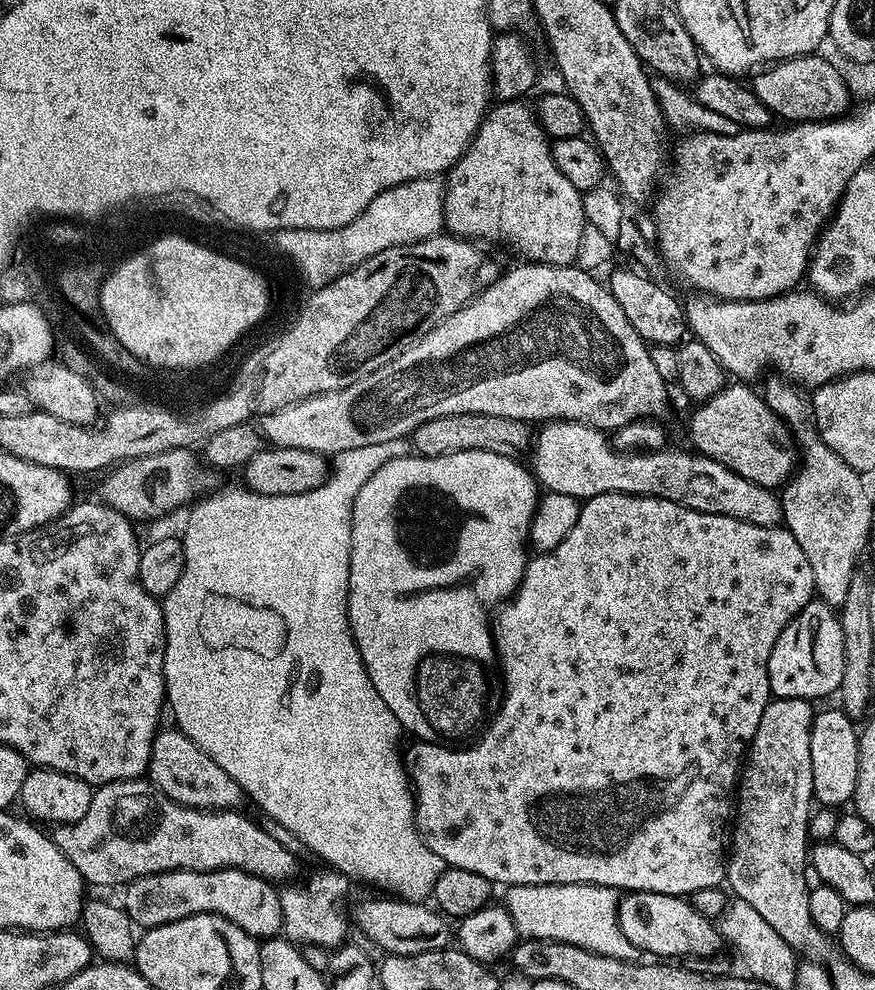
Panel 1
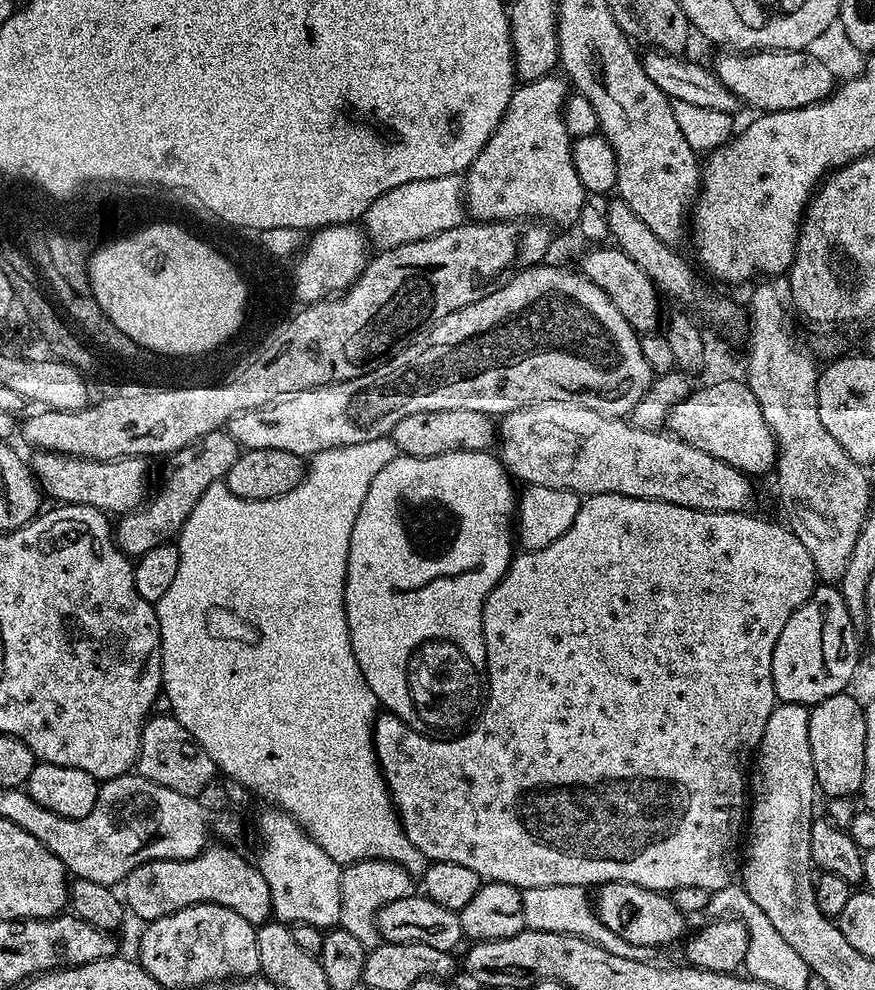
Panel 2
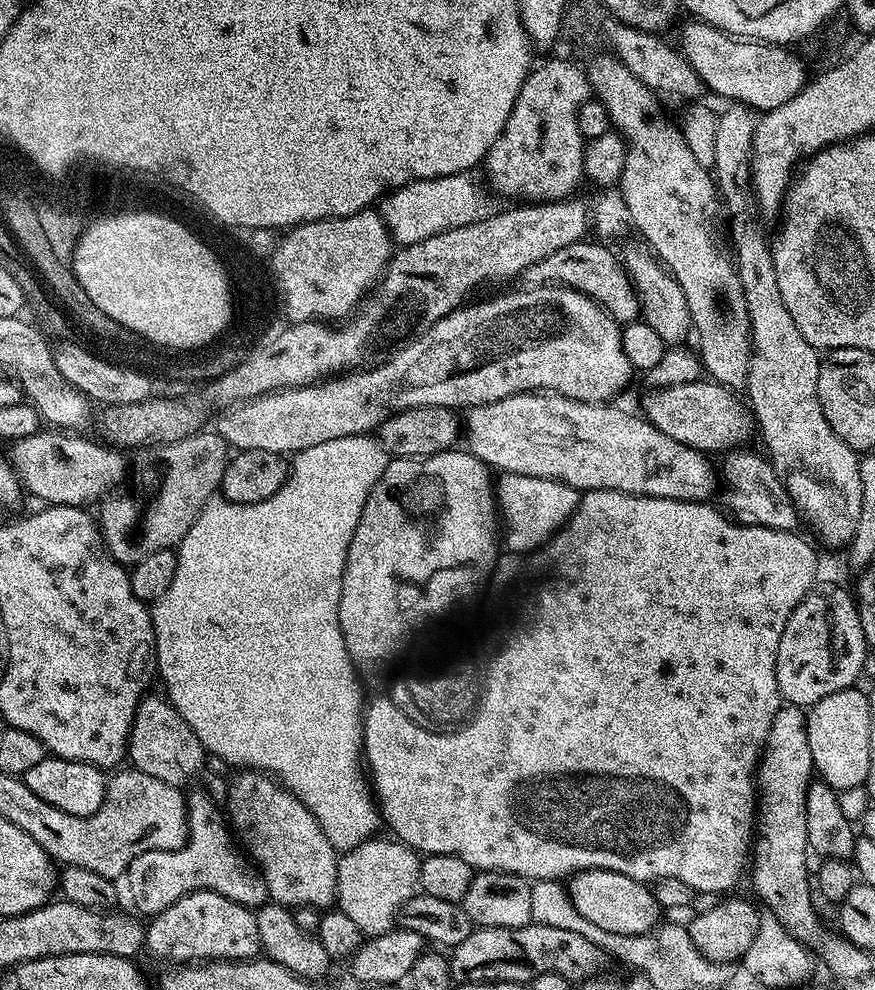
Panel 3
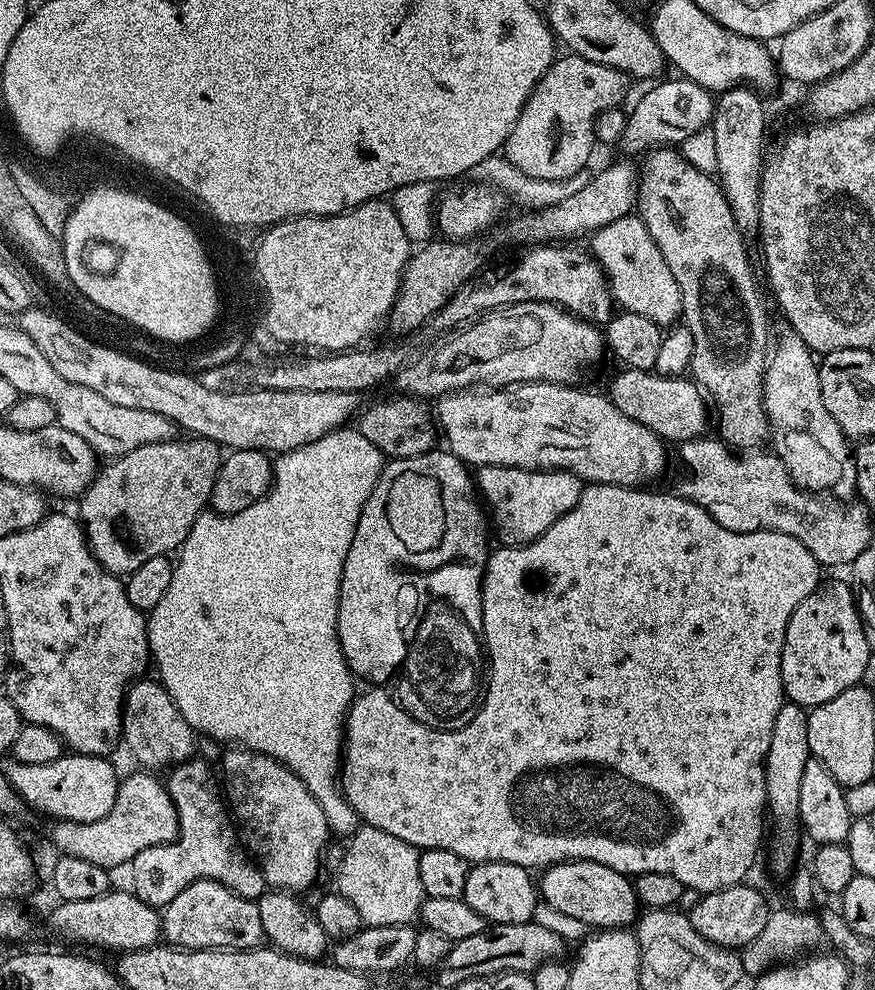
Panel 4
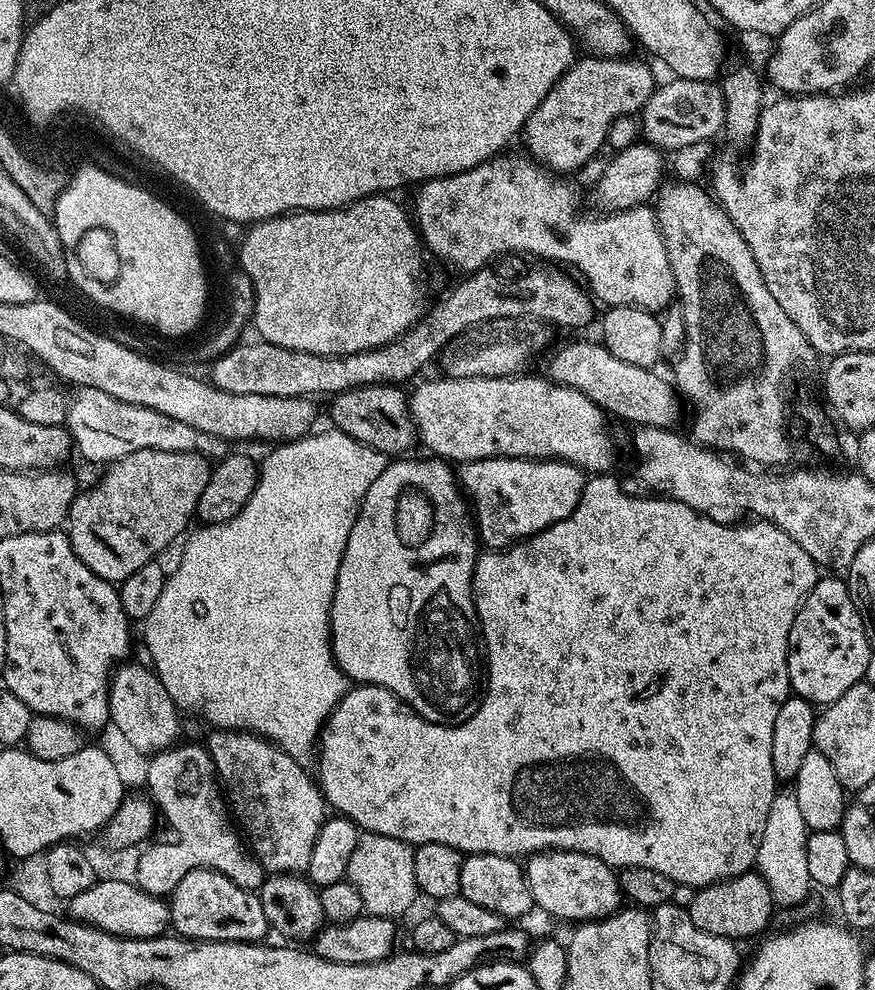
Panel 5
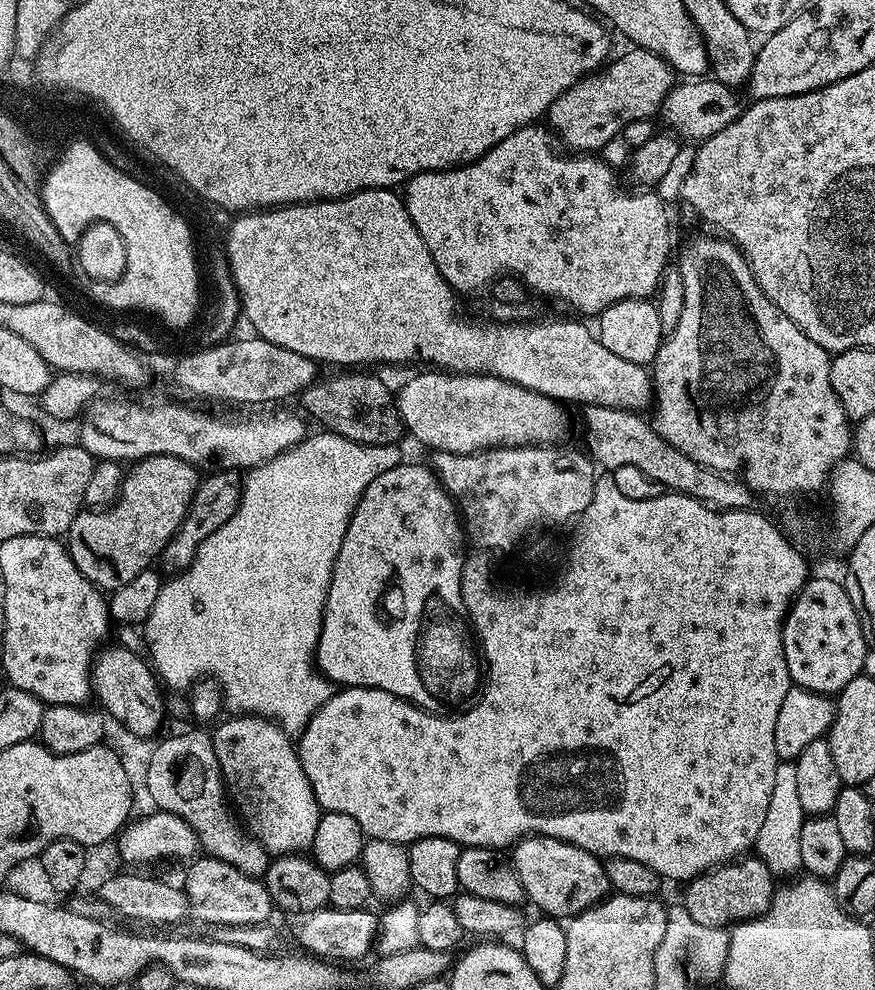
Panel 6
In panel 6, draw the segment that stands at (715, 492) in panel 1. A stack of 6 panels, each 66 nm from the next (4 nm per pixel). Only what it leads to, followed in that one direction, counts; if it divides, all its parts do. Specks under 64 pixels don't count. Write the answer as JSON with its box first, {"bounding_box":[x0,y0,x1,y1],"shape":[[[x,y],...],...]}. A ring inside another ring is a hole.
{"bounding_box":[395,370,568,454],"shape":[[[420,370],[395,393],[401,425],[428,450],[470,454],[484,448],[522,448],[526,444],[556,444],[564,436],[568,416],[559,400],[526,390],[500,376],[453,374]]]}

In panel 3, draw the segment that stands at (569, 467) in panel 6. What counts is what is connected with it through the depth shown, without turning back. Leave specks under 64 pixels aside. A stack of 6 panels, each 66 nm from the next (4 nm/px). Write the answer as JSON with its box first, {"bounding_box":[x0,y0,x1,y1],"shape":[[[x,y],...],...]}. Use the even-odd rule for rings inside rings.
{"bounding_box":[495,472,581,554],"shape":[[[505,472],[495,481],[498,516],[502,521],[502,544],[512,554],[531,554],[544,547],[576,513],[581,493],[550,478],[530,478]]]}

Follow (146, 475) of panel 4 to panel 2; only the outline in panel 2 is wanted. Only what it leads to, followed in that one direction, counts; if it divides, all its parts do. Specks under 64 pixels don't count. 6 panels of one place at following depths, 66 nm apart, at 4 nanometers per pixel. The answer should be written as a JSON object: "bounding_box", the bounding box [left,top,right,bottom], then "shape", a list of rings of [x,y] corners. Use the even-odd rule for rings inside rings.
{"bounding_box":[114,430,241,558],"shape":[[[226,430],[211,432],[198,438],[190,446],[171,453],[163,461],[164,473],[160,476],[160,489],[153,491],[135,512],[119,517],[120,525],[114,528],[116,547],[129,558],[138,558],[154,546],[171,541],[184,527],[190,510],[206,494],[206,486],[221,483],[227,477],[230,466],[241,454],[241,447]]]}

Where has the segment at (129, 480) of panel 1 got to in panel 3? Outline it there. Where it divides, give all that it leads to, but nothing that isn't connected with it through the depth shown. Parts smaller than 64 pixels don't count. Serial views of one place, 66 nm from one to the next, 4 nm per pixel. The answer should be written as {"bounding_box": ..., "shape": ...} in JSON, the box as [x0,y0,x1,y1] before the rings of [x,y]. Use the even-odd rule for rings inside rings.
{"bounding_box":[11,430,130,508],"shape":[[[41,430],[30,438],[22,438],[11,445],[12,469],[20,479],[23,491],[44,500],[40,502],[45,505],[61,504],[67,508],[84,508],[92,503],[95,505],[103,501],[110,490],[119,489],[130,472],[130,460],[129,457],[124,457],[127,455],[123,451],[100,444],[87,440],[84,434]]]}

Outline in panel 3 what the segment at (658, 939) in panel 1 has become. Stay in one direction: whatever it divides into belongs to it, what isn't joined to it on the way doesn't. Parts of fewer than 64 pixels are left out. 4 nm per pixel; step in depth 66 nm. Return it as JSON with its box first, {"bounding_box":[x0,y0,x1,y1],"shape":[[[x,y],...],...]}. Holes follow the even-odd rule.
{"bounding_box":[566,868,662,936],"shape":[[[587,868],[586,871],[577,872],[571,877],[566,887],[570,902],[574,902],[574,910],[578,910],[578,914],[582,914],[586,922],[594,922],[598,930],[623,936],[641,936],[661,923],[662,909],[654,898],[651,887],[626,874],[618,874],[614,870]]]}

